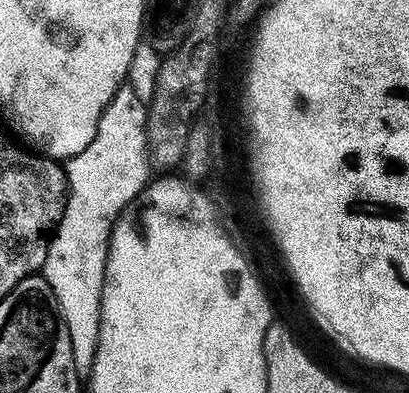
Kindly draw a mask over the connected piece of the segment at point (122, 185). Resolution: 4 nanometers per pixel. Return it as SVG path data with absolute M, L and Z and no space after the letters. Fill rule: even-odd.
M129 84L122 85L100 116L100 124L92 144L84 148L75 158L65 163L66 207L64 216L58 221L58 228L50 239L48 256L44 260L40 274L46 278L58 304L67 335L71 337L72 359L79 372L89 371L94 362L98 328L100 326L100 304L102 303L102 285L106 271L106 257L110 247L110 233L116 220L126 211L126 207L138 197L151 181L152 167L150 149L146 147L146 111L148 106L140 102L139 97Z

